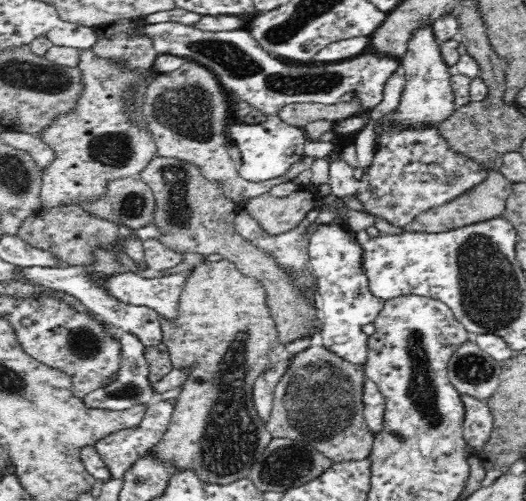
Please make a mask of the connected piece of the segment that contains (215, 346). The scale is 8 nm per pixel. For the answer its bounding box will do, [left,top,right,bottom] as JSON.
[151,260,280,485]

